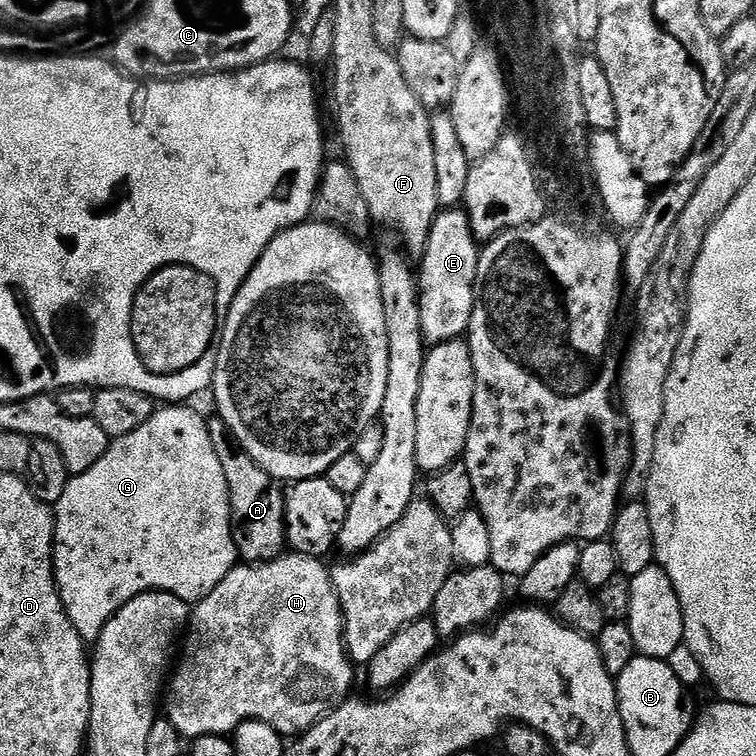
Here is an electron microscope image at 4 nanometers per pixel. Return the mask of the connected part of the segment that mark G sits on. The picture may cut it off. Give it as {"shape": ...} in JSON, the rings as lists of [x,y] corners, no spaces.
{"shape":[[[160,406],[152,413],[138,430],[125,436],[117,436],[109,443],[108,449],[98,458],[98,462],[87,465],[81,476],[73,475],[69,479],[62,498],[54,505],[54,571],[56,586],[60,589],[60,597],[64,603],[66,614],[78,630],[78,634],[86,642],[95,642],[99,638],[103,626],[120,608],[126,606],[136,595],[148,591],[166,591],[177,595],[189,606],[195,606],[230,570],[238,563],[236,543],[232,537],[232,507],[228,501],[228,483],[222,462],[218,462],[218,454],[214,450],[212,436],[208,433],[208,420],[200,417],[192,406]]]}

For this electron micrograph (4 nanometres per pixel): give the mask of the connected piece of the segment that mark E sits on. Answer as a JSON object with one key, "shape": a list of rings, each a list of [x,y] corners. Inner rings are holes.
{"shape":[[[448,208],[437,213],[420,260],[422,266],[418,268],[420,329],[429,345],[443,344],[446,340],[454,340],[467,333],[476,305],[479,253],[480,246],[470,226],[467,211]]]}

